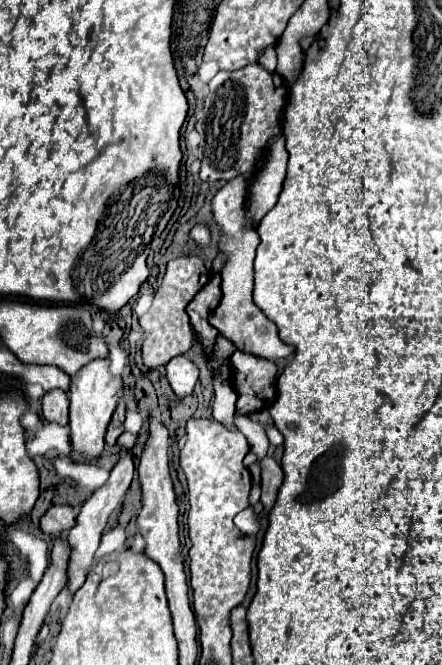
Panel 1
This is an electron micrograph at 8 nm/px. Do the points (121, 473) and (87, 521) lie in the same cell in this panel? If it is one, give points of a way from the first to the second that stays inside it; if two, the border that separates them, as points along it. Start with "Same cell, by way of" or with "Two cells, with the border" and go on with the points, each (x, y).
Same cell, by way of (102, 498)

